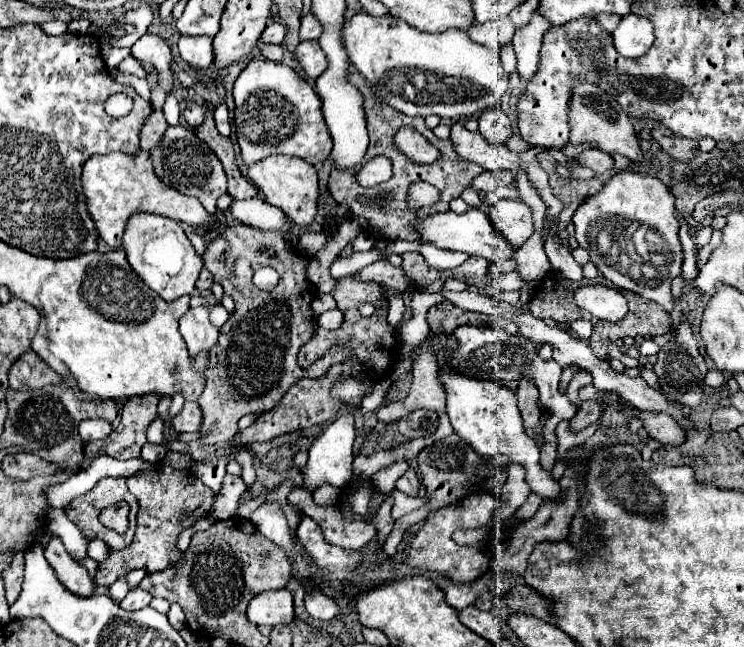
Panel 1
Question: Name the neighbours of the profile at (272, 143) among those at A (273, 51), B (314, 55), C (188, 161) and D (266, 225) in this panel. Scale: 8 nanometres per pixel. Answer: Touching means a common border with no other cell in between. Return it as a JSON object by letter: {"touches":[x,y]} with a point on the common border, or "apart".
{"A":{"touches":[269,60]},"B":{"touches":[306,78]},"C":"apart","D":"apart"}

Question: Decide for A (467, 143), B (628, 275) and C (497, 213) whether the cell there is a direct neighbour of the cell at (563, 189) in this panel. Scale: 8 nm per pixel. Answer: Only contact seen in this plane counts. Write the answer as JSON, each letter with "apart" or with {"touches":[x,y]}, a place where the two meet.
{"A":{"touches":[549,185]},"B":{"touches":[585,198]},"C":"apart"}

